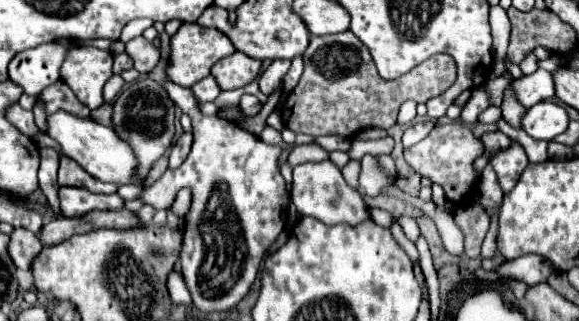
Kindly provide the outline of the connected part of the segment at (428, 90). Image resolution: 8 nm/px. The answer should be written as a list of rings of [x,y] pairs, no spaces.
[[[352,32],[312,36],[304,52],[304,74],[282,104],[284,126],[296,134],[340,136],[352,140],[366,128],[390,128],[396,124],[398,108],[406,100],[426,102],[456,82],[456,64],[448,54],[434,54],[396,80],[380,78],[366,44]]]

